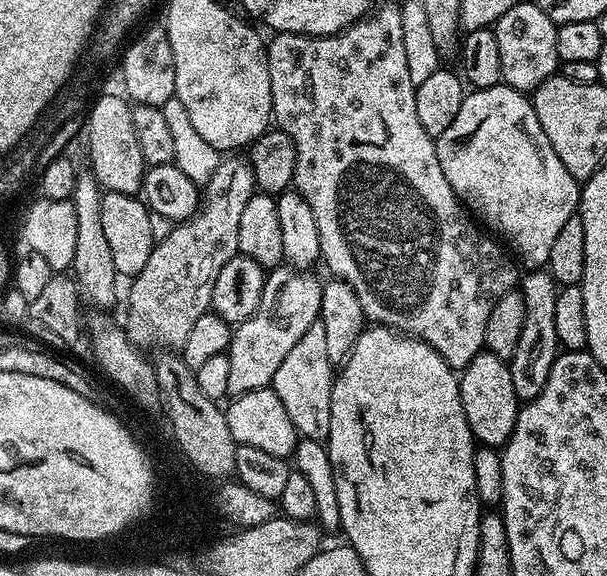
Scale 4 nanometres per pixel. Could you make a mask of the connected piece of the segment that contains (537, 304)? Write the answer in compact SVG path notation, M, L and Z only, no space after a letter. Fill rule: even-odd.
M530 269L521 276L520 290L524 297L524 329L520 329L516 353L512 353L508 362L516 397L519 401L525 401L540 397L540 392L548 381L548 373L552 373L552 365L560 354L556 337L556 297L560 287L550 276L549 270Z

